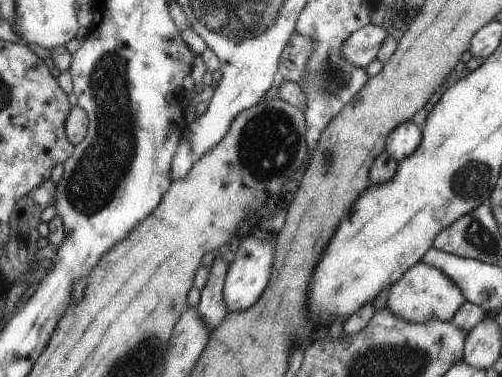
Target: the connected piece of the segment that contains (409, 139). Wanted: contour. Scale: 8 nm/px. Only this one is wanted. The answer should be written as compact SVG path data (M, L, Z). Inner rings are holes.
M402 122L392 130L386 141L386 154L396 162L400 162L412 154L421 142L421 130L414 122Z

